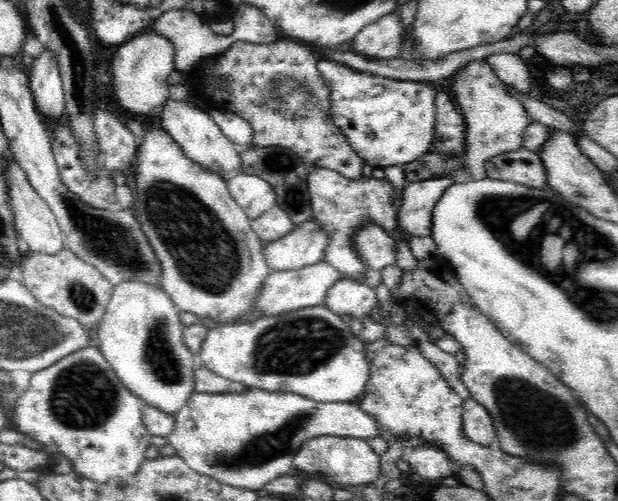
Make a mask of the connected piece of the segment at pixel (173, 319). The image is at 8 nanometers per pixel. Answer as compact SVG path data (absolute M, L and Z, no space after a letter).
M122 283L114 286L112 297L95 333L100 339L98 348L124 386L148 406L174 415L195 392L194 354L183 342L185 325L180 322L180 312L163 289L153 287L150 283Z

